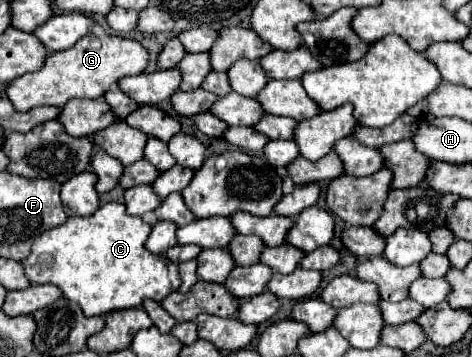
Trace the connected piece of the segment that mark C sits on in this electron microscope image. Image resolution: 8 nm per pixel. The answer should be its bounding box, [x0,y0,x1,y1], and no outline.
[23,202,181,316]

